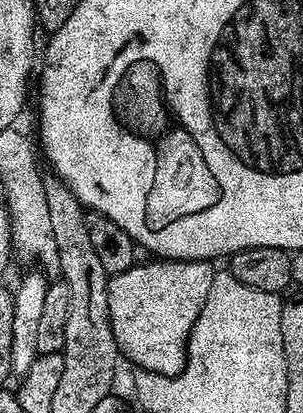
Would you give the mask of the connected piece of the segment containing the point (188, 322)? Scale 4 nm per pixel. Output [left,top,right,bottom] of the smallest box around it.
[109,258,216,376]

